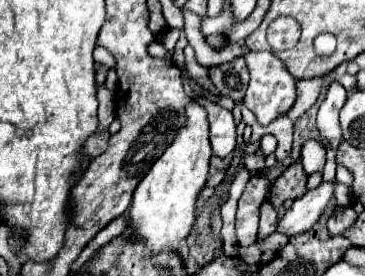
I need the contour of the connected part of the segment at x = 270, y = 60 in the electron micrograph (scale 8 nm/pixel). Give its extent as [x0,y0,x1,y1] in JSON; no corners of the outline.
[244,51,296,125]

